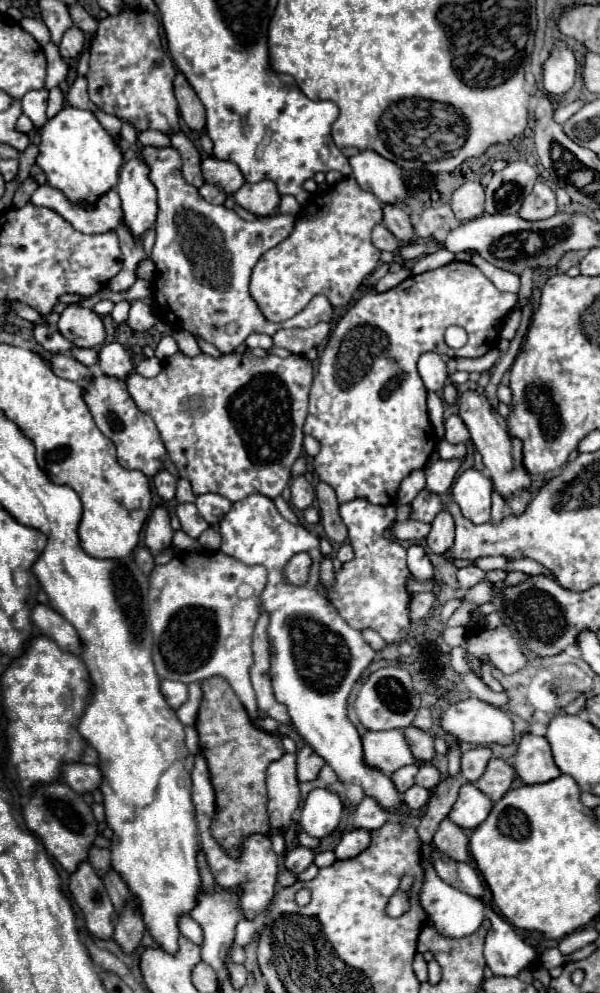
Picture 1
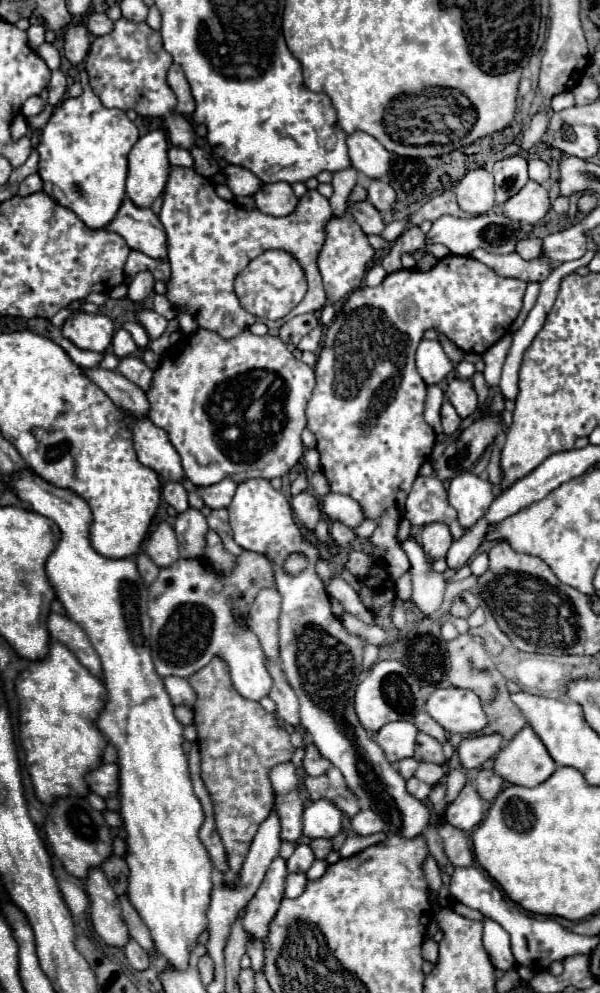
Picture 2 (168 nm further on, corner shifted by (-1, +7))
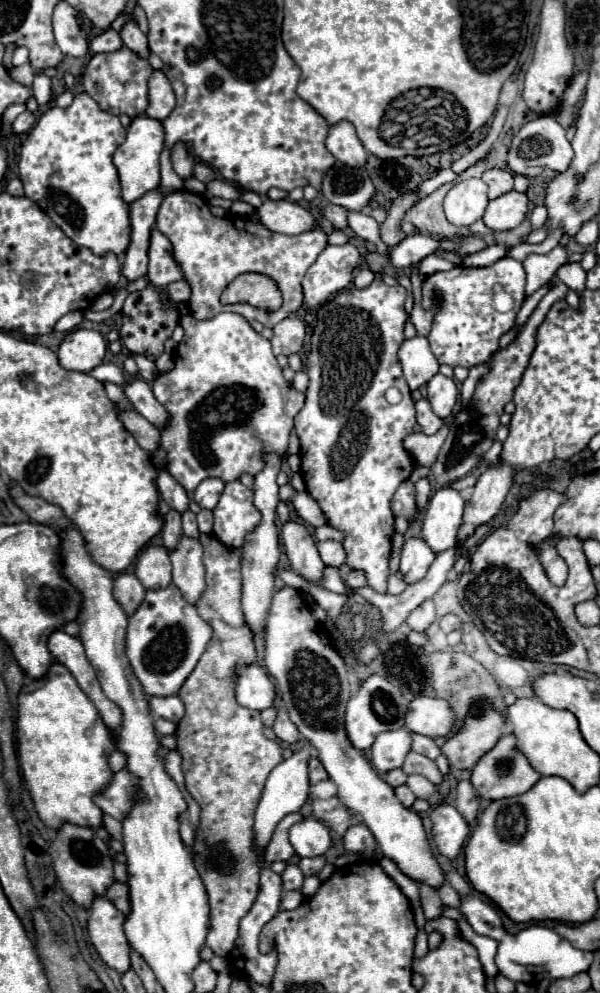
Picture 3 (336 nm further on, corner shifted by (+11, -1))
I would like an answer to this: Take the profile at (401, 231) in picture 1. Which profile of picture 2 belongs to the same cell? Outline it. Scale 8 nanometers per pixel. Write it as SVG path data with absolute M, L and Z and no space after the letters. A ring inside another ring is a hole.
M371 180L369 188L367 188L367 200L383 214L391 214L397 202L395 190L391 188L391 184L387 180Z

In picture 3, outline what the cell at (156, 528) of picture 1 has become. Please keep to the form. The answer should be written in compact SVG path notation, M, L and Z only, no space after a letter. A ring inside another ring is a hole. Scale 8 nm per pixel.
M163 546L145 548L135 562L135 576L147 588L167 588L171 584L169 552Z

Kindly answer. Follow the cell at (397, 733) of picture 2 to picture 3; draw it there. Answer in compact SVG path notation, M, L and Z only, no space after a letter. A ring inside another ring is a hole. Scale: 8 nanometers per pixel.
M407 728L381 732L381 736L377 736L371 748L371 764L381 772L401 768L409 750L411 750L411 734Z

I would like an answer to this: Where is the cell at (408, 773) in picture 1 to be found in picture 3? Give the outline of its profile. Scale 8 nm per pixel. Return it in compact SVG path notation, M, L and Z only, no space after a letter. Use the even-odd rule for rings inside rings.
M391 770L391 772L387 772L387 774L383 776L383 780L385 780L385 782L387 782L391 788L397 788L397 786L405 784L407 774L405 774L403 770Z

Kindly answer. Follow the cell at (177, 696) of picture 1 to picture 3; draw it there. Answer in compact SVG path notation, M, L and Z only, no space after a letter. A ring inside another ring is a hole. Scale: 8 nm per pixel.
M153 696L153 698L149 698L149 706L151 706L151 712L155 716L161 716L161 718L171 720L175 724L185 714L185 706L183 706L183 702L181 702L179 696L165 696L165 698Z

